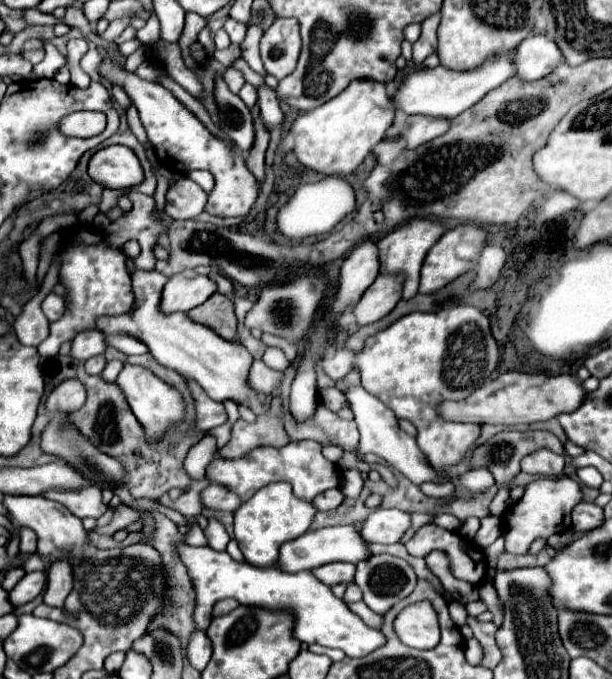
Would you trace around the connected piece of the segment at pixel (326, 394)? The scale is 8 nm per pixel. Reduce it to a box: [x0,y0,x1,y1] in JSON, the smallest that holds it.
[319,387,345,411]

